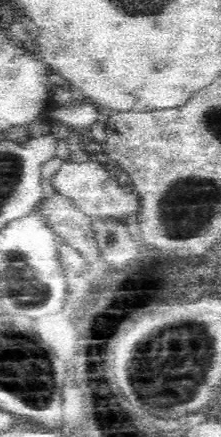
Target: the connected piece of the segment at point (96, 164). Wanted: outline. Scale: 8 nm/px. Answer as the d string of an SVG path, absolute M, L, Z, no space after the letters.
M92 156L87 161L79 163L73 161L62 162L59 170L53 174L52 185L56 192L60 192L73 200L74 205L87 216L115 219L123 222L125 216L137 215L141 211L141 197L132 188L132 192L125 192L117 183L116 175L110 164L101 156Z

